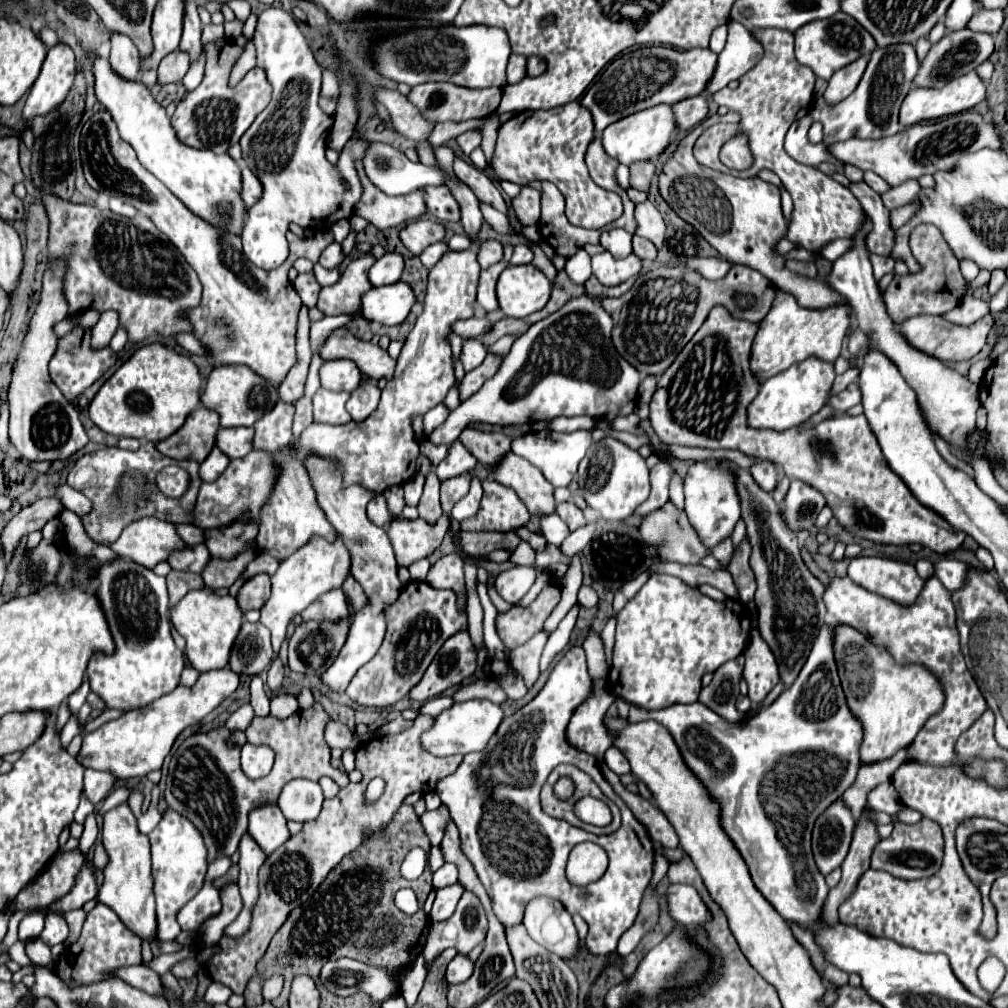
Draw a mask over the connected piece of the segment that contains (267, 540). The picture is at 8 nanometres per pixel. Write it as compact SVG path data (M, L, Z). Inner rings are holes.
M288 462L286 468L280 470L278 476L278 488L274 488L274 494L270 502L266 504L266 510L262 510L262 526L256 536L256 546L260 552L274 556L276 560L286 560L290 554L294 554L298 548L306 546L314 536L324 538L326 542L336 542L338 532L328 522L324 510L320 508L316 500L316 492L310 486L310 478L306 468L298 462Z

